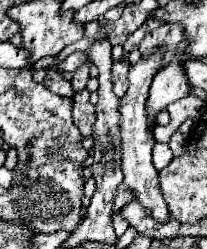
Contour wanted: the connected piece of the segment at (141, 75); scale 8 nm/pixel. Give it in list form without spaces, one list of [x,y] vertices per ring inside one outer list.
[[[155,53],[151,57],[145,57],[141,59],[139,63],[131,65],[129,69],[129,89],[127,93],[121,97],[119,101],[119,111],[121,111],[121,147],[123,147],[123,157],[121,157],[121,169],[123,169],[123,183],[135,193],[135,199],[145,207],[149,209],[149,215],[159,221],[159,223],[169,223],[169,217],[171,217],[171,211],[167,207],[167,203],[163,201],[163,195],[161,195],[161,187],[159,187],[159,173],[155,171],[153,163],[151,163],[151,149],[153,149],[153,133],[149,129],[149,123],[147,123],[147,115],[145,115],[145,99],[149,95],[149,83],[153,79],[153,75],[161,69],[159,65],[159,59],[161,55]]]

